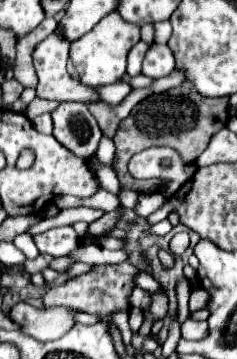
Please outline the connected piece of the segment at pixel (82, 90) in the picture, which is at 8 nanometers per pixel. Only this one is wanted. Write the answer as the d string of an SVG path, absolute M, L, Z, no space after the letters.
M54 31L34 49L34 67L38 73L38 97L56 99L56 101L98 101L98 95L92 87L74 81L66 71L66 55L70 41Z

